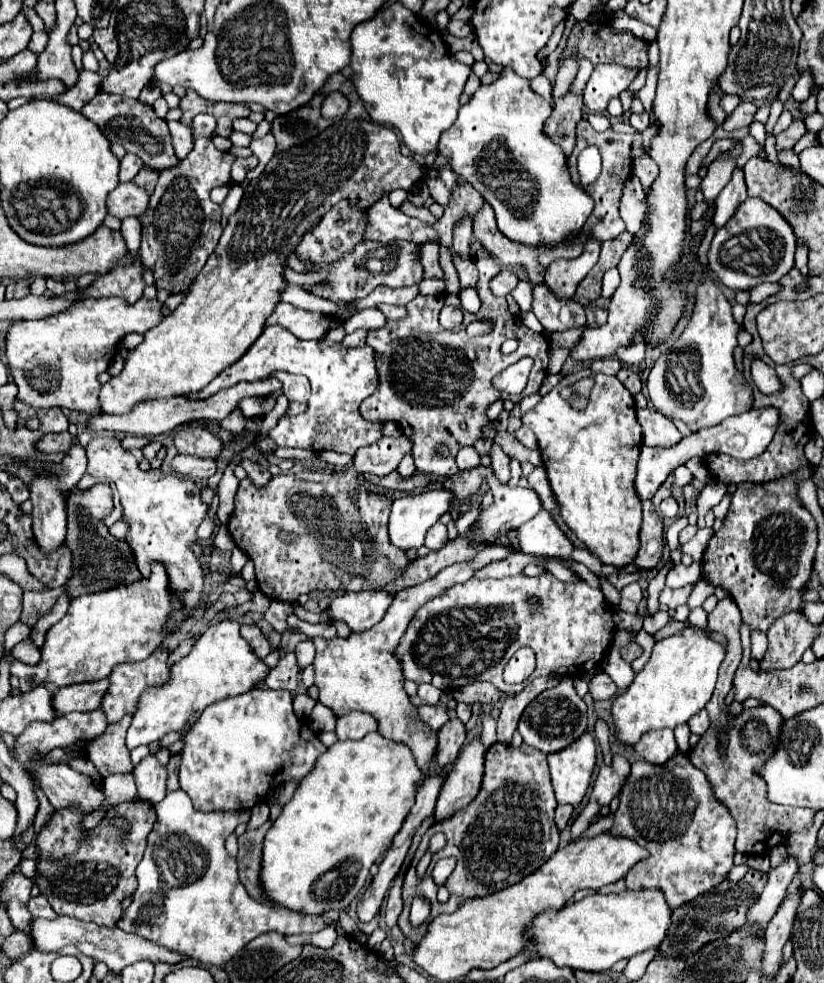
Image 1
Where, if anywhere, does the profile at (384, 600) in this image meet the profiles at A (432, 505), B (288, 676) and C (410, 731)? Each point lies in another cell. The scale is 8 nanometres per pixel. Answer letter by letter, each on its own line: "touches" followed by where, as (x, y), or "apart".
A: apart
B: apart
C: touches (377, 621)

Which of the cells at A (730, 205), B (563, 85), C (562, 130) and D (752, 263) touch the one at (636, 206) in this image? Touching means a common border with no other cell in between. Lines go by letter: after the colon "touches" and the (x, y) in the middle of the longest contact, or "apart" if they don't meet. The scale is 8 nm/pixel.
A: apart
B: apart
C: apart
D: apart

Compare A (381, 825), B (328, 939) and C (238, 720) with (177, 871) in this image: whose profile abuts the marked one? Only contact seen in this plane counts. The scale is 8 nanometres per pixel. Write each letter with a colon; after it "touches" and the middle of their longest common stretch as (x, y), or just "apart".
A: touches (299, 912)
B: touches (308, 933)
C: touches (212, 810)

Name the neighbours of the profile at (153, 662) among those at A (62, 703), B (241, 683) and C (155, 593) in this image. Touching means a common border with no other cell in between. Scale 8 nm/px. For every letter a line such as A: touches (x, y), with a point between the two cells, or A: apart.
A: touches (104, 692)
B: touches (152, 686)
C: touches (132, 661)

